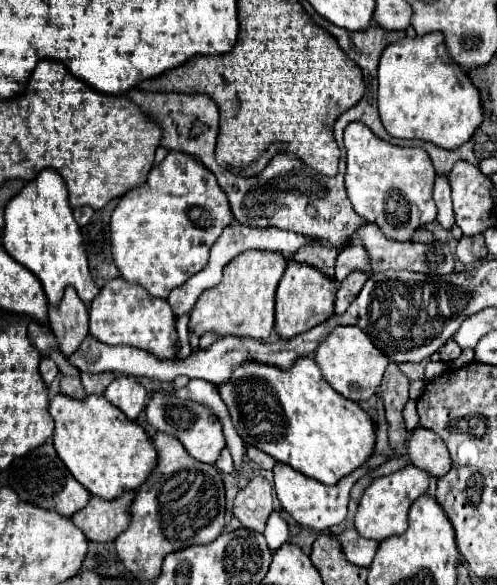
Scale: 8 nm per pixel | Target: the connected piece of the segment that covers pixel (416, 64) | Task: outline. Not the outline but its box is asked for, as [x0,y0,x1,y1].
[378,33,480,149]

